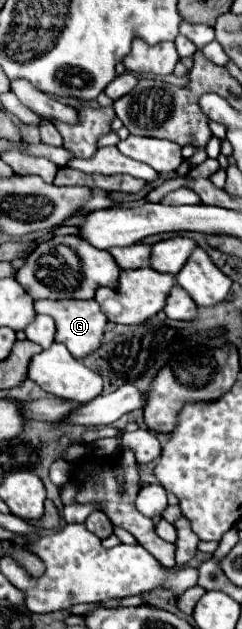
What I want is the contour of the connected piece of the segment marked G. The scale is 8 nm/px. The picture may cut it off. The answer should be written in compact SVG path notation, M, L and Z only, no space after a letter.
M43 299L43 301L35 301L35 311L45 313L45 315L55 319L55 327L57 327L55 341L65 343L69 353L75 359L83 359L101 347L101 339L103 339L103 333L105 333L109 319L101 313L95 299L91 299L91 301L79 301L79 299L49 301L49 299Z

